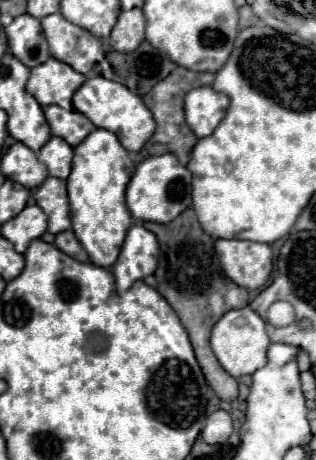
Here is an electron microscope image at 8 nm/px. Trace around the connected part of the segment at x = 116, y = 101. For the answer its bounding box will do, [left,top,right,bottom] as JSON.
[73,75,155,151]

